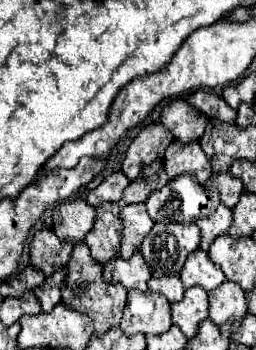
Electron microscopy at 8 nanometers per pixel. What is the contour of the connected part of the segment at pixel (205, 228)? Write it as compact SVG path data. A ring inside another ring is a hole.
M220 204L212 216L200 218L200 220L196 220L196 224L198 224L198 228L202 230L200 248L202 248L202 250L208 250L210 244L212 244L218 236L222 236L222 234L228 232L228 228L230 228L230 224L232 224L232 210L226 208L224 204Z

